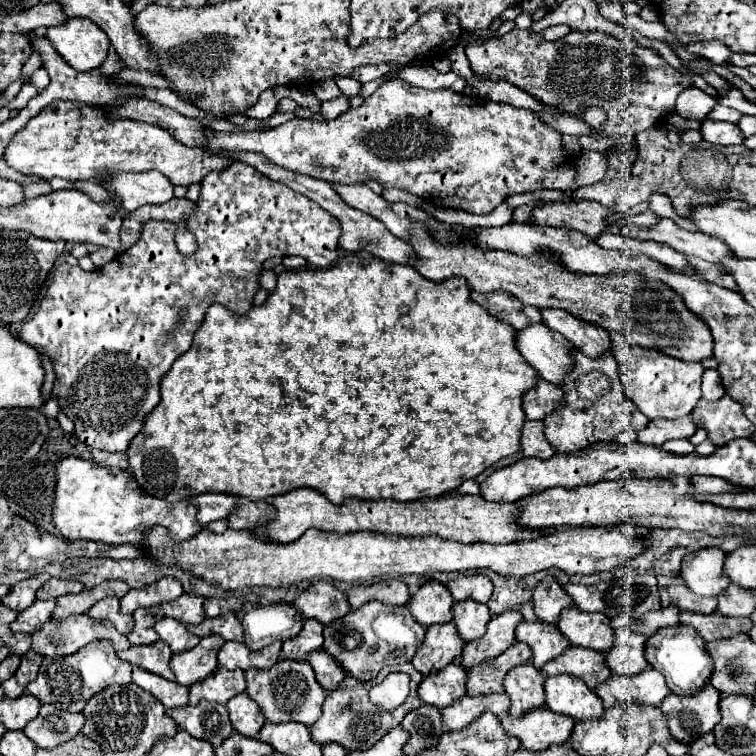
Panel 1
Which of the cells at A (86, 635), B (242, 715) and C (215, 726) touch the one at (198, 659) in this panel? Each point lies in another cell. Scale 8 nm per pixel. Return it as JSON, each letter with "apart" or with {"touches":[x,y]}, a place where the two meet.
{"A":"apart","B":"apart","C":"apart"}

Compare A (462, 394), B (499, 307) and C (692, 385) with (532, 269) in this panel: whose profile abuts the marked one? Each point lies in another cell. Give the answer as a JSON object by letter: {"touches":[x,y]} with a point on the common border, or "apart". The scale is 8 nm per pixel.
{"A":{"touches":[441,281]},"B":{"touches":[509,293]},"C":{"touches":[653,347]}}

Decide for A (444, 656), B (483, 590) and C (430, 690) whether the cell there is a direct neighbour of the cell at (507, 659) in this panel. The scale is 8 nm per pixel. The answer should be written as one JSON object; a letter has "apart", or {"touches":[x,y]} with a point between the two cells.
{"A":"apart","B":"apart","C":{"touches":[466,681]}}

